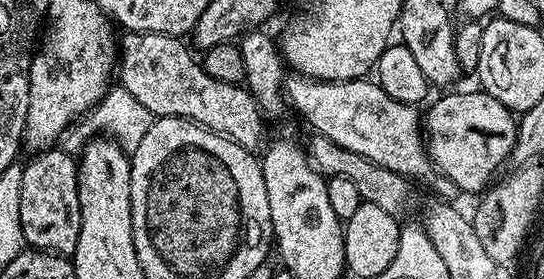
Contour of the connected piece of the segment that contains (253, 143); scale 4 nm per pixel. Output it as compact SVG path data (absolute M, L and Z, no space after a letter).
M148 31L126 33L123 36L120 39L120 54L116 59L117 82L124 89L128 89L128 93L132 93L132 97L136 97L136 101L140 101L140 105L144 105L144 109L148 109L151 116L191 119L193 123L228 137L242 147L258 149L263 146L264 116L245 86L208 77L201 62L190 56L191 48L186 48L182 44L185 42L177 35L161 35Z

